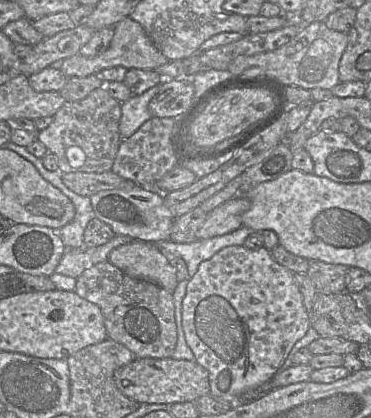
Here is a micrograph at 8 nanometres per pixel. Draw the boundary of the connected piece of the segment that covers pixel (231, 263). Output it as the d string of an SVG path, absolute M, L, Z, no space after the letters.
M233 245L222 248L210 259L201 262L197 272L189 279L182 302L182 326L186 342L195 356L195 361L208 372L210 394L216 399L233 402L238 401L244 392L256 389L270 381L283 367L293 346L305 336L311 324L310 315L305 309L303 295L295 281L294 273L277 263L265 246L251 250L245 245Z

